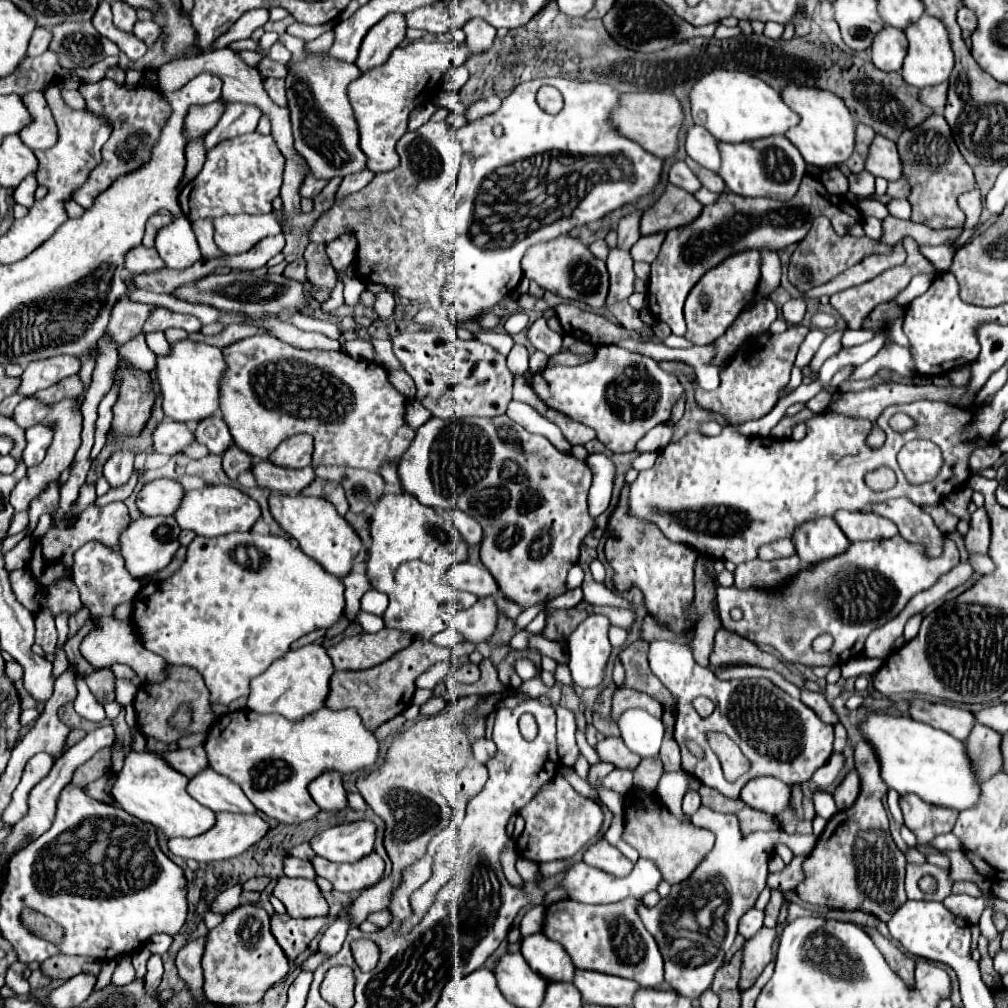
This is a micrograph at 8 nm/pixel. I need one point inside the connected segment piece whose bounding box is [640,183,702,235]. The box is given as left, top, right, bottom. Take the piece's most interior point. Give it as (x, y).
(675, 208)

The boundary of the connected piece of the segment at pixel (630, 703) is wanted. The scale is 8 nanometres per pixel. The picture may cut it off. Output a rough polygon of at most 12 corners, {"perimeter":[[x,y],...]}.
{"perimeter":[[628,687],[612,695],[612,717],[630,707],[640,707],[662,717],[662,705],[646,693]]}

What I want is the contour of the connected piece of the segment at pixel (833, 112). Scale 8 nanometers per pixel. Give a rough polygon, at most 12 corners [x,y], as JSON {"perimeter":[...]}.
{"perimeter":[[788,83],[786,137],[806,163],[852,155],[856,121],[830,91]]}

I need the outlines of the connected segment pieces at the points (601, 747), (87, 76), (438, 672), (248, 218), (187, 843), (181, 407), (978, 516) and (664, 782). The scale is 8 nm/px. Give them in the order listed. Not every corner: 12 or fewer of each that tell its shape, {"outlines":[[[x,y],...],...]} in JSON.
{"outlines":[[[620,737],[594,745],[600,761],[620,769],[636,769],[634,755]],[[106,57],[90,69],[78,69],[84,83],[96,83],[108,67],[118,63],[118,57]],[[438,663],[426,669],[416,687],[434,689],[434,685],[448,673],[450,663]],[[274,213],[214,221],[214,243],[226,255],[250,251],[278,233]],[[216,813],[198,837],[174,837],[174,855],[220,861],[242,855],[268,831],[258,815]],[[182,339],[156,355],[162,411],[174,421],[218,413],[226,363]],[[984,507],[972,513],[964,537],[968,551],[986,553],[990,519]],[[666,771],[656,793],[676,815],[688,792],[685,771]]]}

